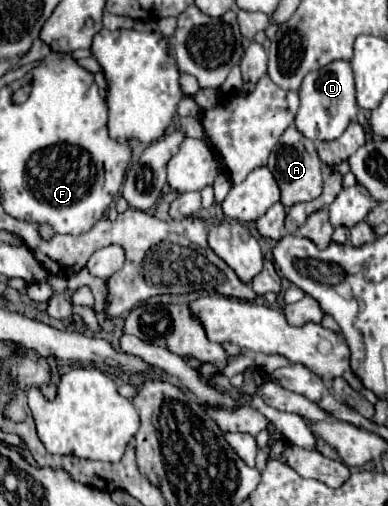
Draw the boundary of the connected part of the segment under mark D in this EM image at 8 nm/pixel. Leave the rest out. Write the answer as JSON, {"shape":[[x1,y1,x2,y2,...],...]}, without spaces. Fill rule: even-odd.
{"shape":[[330,62,328,66,318,68,304,78,300,86,300,108,296,112,296,128,308,140,336,140,356,118,356,114,358,106,354,96,354,76,350,62]]}

